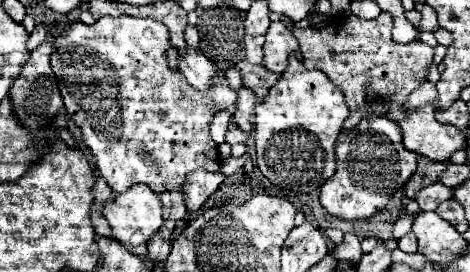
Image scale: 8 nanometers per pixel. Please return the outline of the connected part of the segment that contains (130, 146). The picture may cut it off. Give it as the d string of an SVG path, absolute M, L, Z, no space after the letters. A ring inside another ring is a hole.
M103 16L91 26L75 22L57 36L51 68L59 82L65 108L71 120L81 128L83 140L97 158L97 170L105 182L115 192L119 192L119 180L147 184L153 192L169 190L173 196L173 208L185 208L181 198L185 174L197 168L219 172L219 150L209 134L209 126L215 110L235 104L237 94L229 88L227 80L215 82L215 88L205 94L191 88L179 70L167 66L163 54L169 46L169 32L165 24L157 20Z

